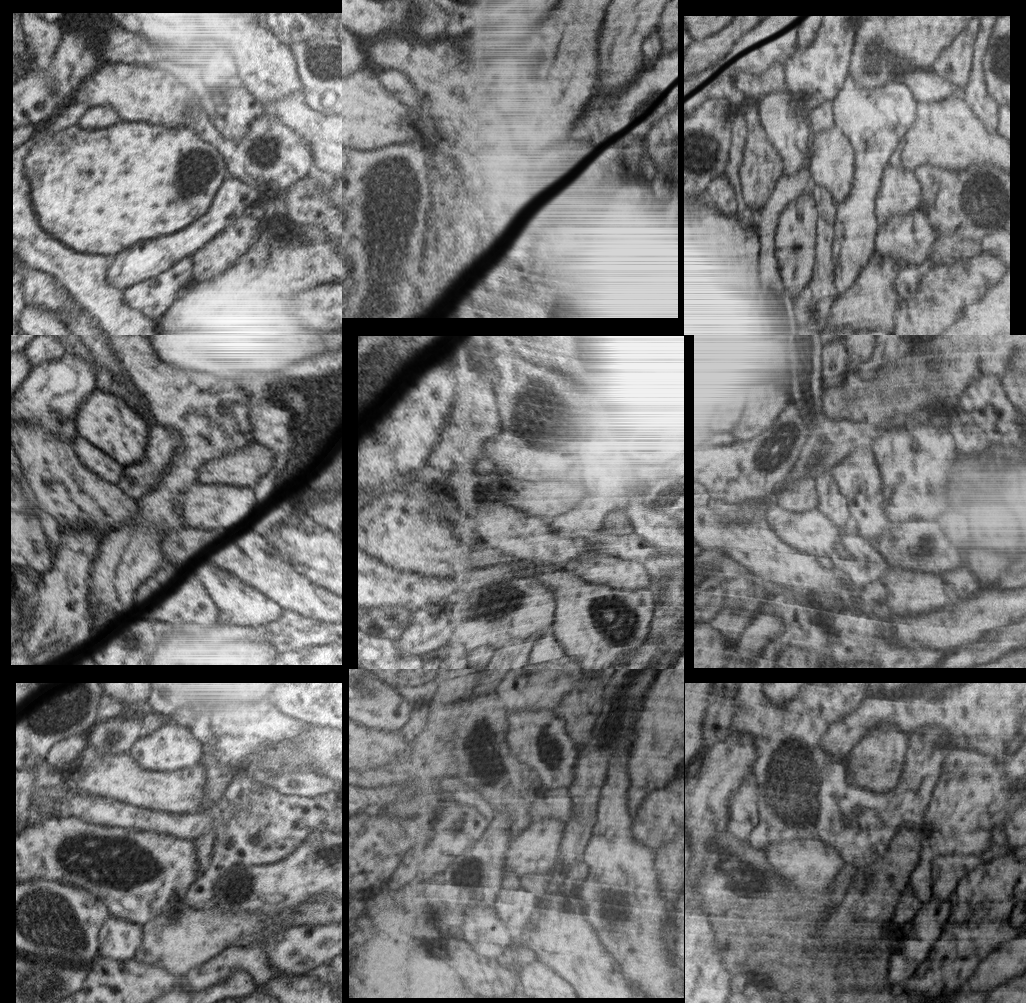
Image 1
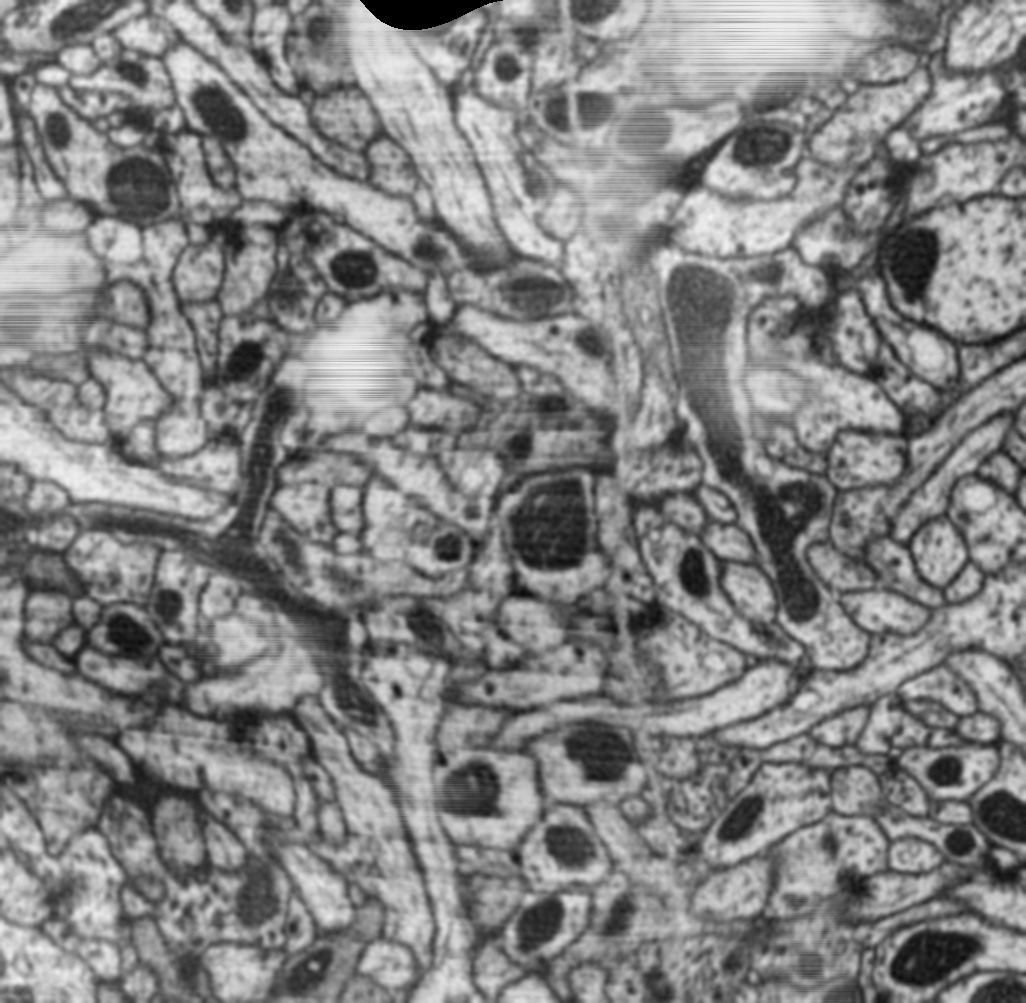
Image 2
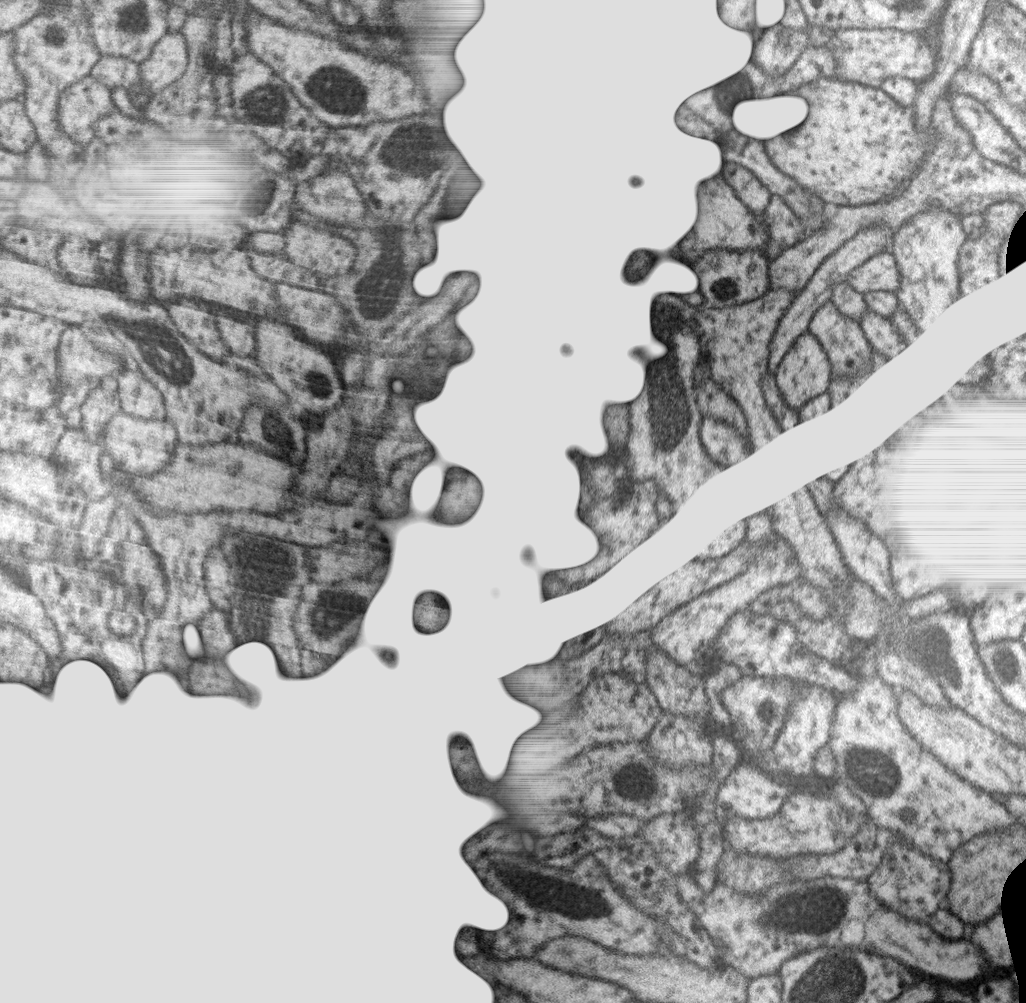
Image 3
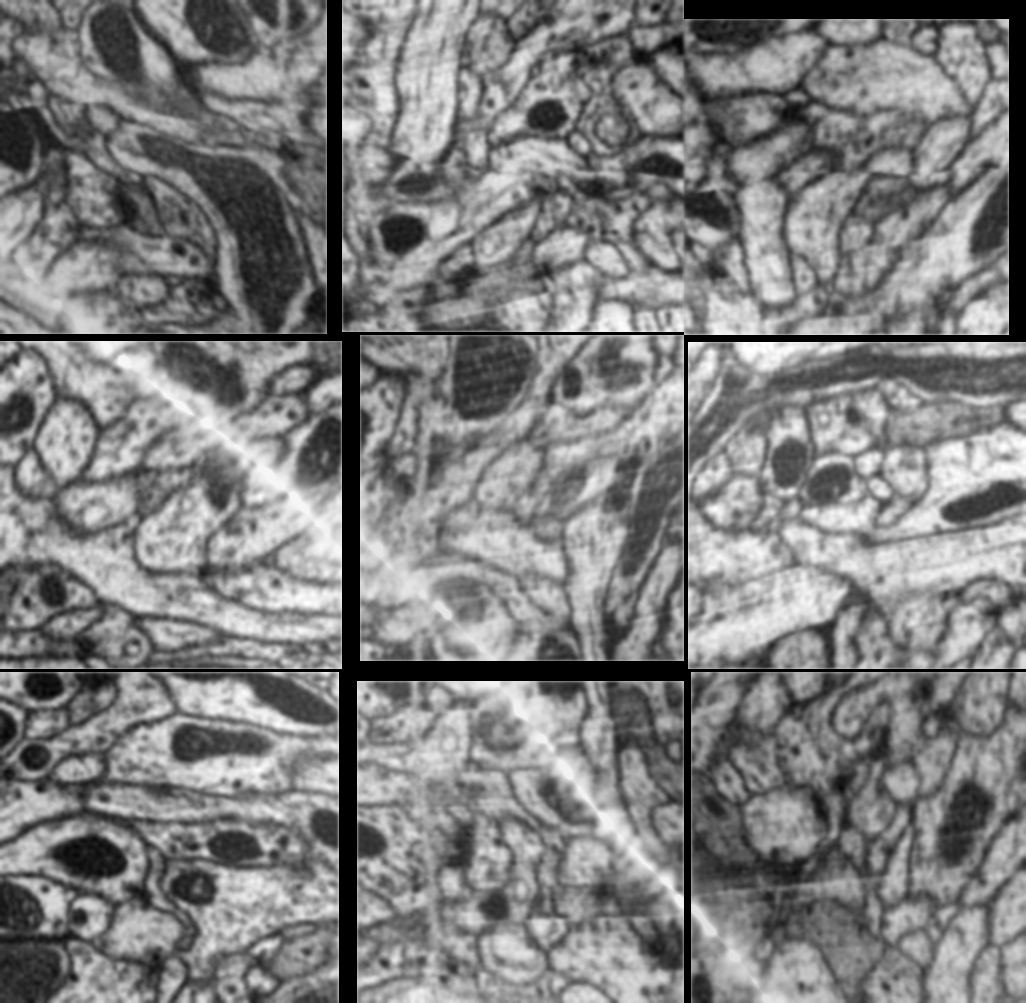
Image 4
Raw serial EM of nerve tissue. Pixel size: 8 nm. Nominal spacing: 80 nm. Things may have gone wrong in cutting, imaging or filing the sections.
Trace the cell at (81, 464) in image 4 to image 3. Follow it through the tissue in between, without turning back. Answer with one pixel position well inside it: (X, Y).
(807, 369)

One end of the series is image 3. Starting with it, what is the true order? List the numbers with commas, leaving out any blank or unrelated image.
3, 1, 2, 4

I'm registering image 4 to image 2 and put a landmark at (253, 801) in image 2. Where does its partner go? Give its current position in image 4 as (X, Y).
(725, 663)

